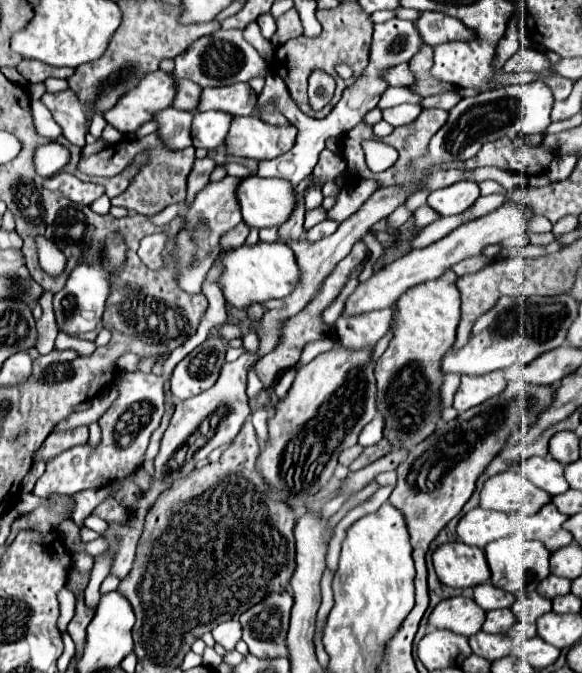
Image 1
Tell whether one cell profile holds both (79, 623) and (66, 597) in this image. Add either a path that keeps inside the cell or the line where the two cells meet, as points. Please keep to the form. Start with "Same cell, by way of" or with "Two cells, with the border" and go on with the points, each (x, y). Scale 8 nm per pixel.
Two cells, with the border (67, 632), (68, 624), (74, 617), (77, 602)

